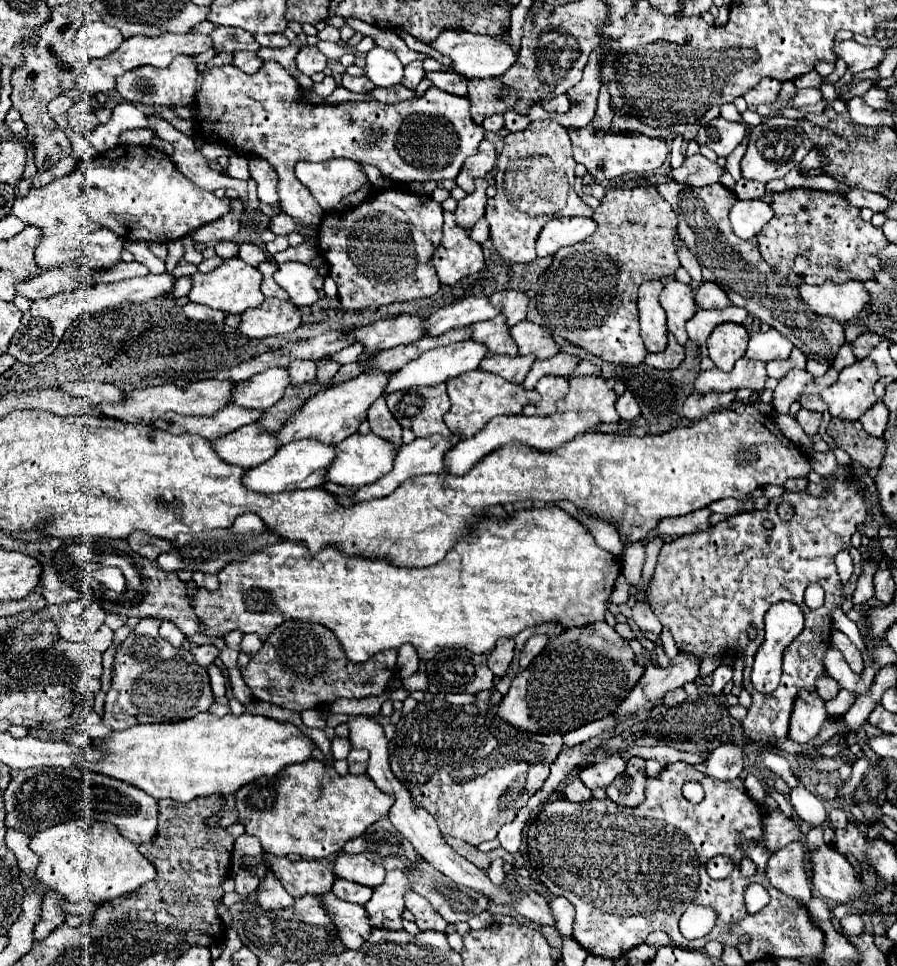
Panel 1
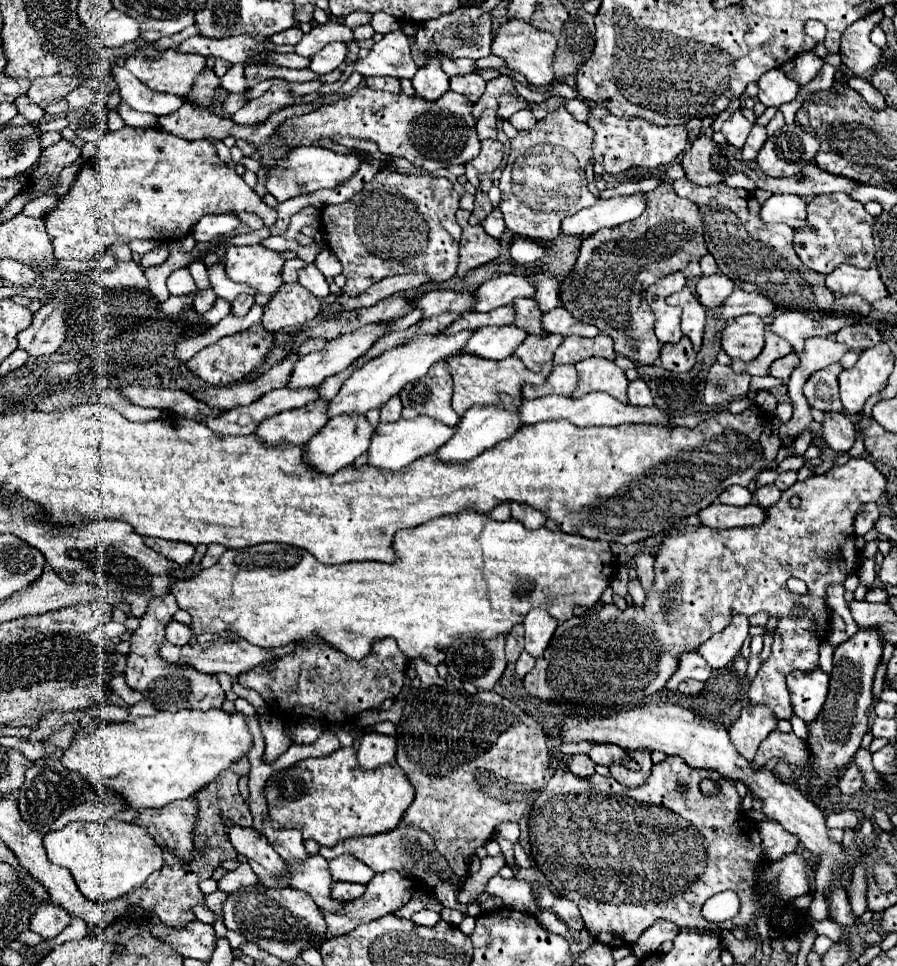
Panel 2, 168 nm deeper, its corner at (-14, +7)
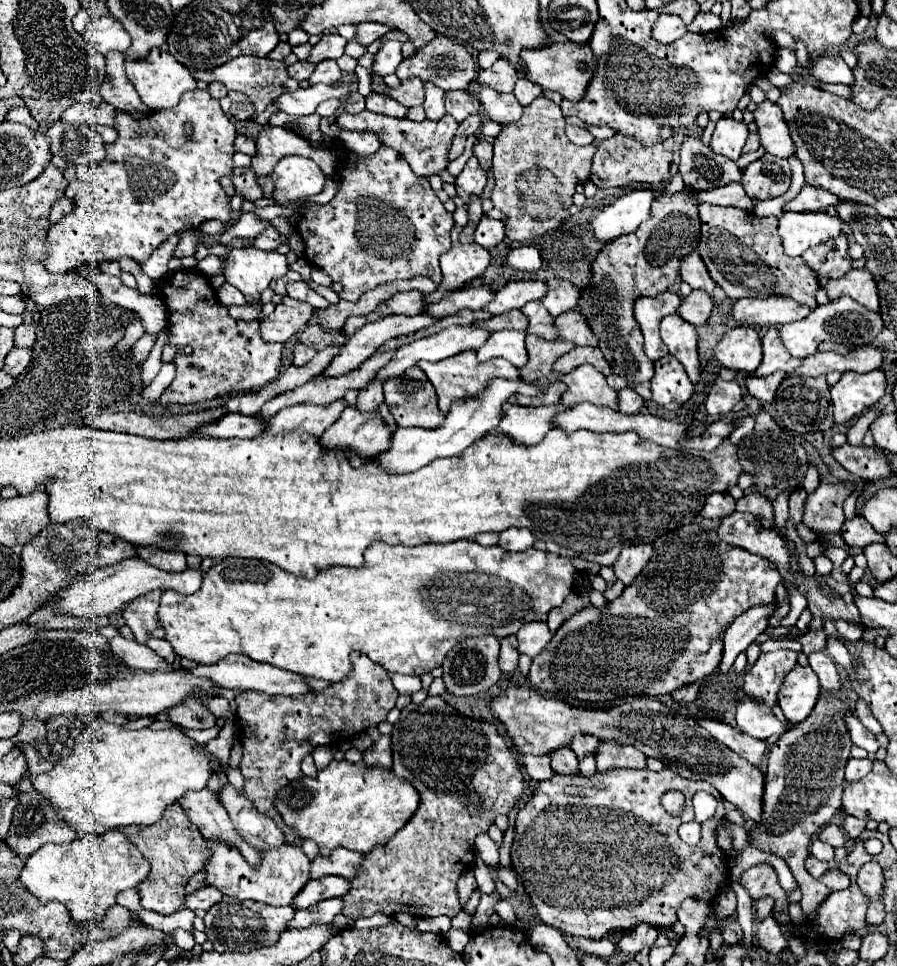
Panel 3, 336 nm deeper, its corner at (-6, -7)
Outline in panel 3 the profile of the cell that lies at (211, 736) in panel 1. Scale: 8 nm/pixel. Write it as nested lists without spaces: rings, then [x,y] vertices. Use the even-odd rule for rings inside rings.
[[[94,720],[76,736],[72,754],[50,772],[34,776],[32,784],[76,832],[104,834],[118,826],[156,824],[166,808],[188,790],[206,788],[212,766],[218,762],[204,744],[198,744],[176,726],[158,732],[150,728],[122,730]]]

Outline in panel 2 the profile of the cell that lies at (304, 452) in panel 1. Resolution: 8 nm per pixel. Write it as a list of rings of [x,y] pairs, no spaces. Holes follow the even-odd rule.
[[[334,416],[306,444],[306,460],[312,468],[316,468],[324,474],[334,474],[336,470],[350,466],[360,454],[364,454],[368,450],[372,432],[374,432],[374,426],[366,420],[366,416]]]

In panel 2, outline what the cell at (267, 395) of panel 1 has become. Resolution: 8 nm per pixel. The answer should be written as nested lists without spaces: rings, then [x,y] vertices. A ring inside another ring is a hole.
[[[388,322],[384,324],[368,324],[356,332],[350,332],[346,336],[338,336],[330,342],[326,342],[326,346],[320,350],[320,352],[312,352],[304,358],[300,358],[294,366],[294,372],[292,372],[292,380],[288,384],[288,388],[294,388],[294,390],[302,390],[302,388],[316,388],[320,386],[328,376],[334,376],[342,370],[346,370],[356,358],[360,358],[388,328]]]

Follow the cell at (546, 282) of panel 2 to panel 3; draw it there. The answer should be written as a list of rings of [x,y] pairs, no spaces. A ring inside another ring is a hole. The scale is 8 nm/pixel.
[[[550,280],[548,282],[548,292],[542,298],[542,304],[556,318],[562,312],[574,310],[576,308],[576,302],[578,302],[578,296],[580,296],[580,288],[572,286],[570,282]]]

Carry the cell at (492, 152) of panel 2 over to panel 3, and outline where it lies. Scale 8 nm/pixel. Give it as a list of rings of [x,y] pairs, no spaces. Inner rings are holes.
[[[474,156],[466,162],[466,166],[464,166],[462,174],[456,178],[454,186],[456,186],[458,196],[460,196],[464,202],[468,202],[468,198],[470,198],[472,194],[476,194],[476,196],[482,194],[482,190],[484,190],[484,186],[486,186],[486,170],[478,164],[478,160],[476,160]]]

